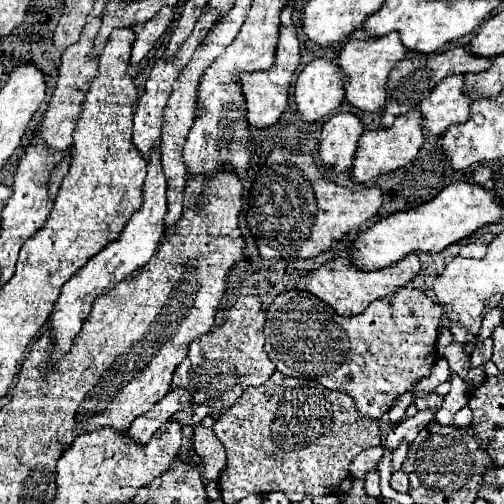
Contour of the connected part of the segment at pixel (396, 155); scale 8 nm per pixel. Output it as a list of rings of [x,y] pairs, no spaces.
[[[418,109],[408,111],[406,115],[396,117],[392,127],[376,129],[376,131],[366,131],[360,137],[358,151],[356,151],[352,169],[350,169],[352,181],[354,183],[368,183],[376,175],[380,175],[380,173],[388,173],[388,171],[394,171],[398,167],[404,167],[406,163],[410,163],[418,155],[418,149],[422,147],[424,139],[426,137],[422,133],[422,115],[420,115]]]

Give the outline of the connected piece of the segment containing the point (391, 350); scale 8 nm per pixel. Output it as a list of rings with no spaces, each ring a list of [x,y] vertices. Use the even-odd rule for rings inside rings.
[[[410,287],[398,289],[398,293],[392,297],[372,301],[364,313],[354,317],[340,317],[324,301],[308,295],[308,291],[290,289],[280,293],[266,309],[264,351],[280,373],[302,379],[310,377],[322,383],[326,389],[344,391],[354,399],[356,409],[364,417],[380,419],[390,411],[394,399],[398,399],[398,391],[402,395],[410,385],[430,375],[430,369],[436,361],[436,337],[440,333],[440,319],[440,303],[434,303],[428,295]]]

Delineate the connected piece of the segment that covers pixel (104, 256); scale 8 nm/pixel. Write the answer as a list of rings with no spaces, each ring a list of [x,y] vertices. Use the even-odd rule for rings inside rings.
[[[154,151],[150,157],[150,163],[148,163],[148,177],[144,183],[142,207],[130,217],[130,221],[126,223],[120,237],[114,239],[112,243],[108,243],[104,247],[104,251],[98,253],[98,257],[94,257],[94,261],[88,261],[68,281],[68,285],[64,285],[62,295],[54,305],[54,311],[50,315],[50,329],[52,329],[52,339],[56,341],[56,357],[58,359],[62,353],[66,353],[70,349],[70,343],[78,335],[84,319],[88,317],[88,311],[90,311],[94,299],[108,293],[116,283],[124,281],[130,275],[130,271],[136,271],[138,267],[148,263],[148,259],[154,255],[154,249],[162,241],[164,211],[166,211],[166,199],[164,197],[166,197],[164,173],[162,173],[162,165],[158,163],[158,155]]]

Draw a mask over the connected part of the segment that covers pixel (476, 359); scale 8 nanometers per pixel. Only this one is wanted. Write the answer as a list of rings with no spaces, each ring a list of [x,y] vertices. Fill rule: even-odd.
[[[488,337],[488,339],[480,341],[480,343],[476,343],[470,361],[472,361],[474,367],[478,367],[478,365],[484,365],[490,357],[492,357],[492,339]]]

